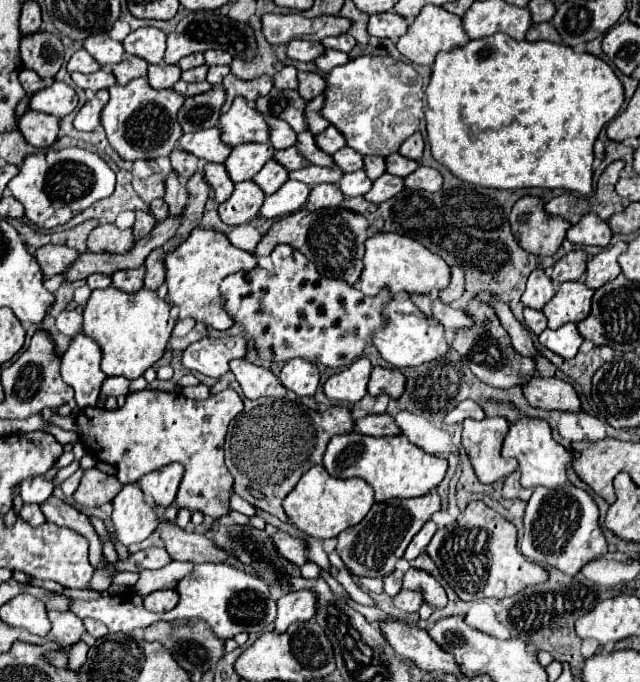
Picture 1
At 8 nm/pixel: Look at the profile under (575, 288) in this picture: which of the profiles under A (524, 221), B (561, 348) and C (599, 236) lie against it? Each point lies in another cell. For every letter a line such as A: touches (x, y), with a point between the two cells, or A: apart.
A: apart
B: touches (561, 325)
C: apart

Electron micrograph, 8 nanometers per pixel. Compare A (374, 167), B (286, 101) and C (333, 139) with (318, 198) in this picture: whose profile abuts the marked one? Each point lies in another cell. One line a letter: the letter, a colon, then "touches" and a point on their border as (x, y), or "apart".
A: apart
B: apart
C: apart

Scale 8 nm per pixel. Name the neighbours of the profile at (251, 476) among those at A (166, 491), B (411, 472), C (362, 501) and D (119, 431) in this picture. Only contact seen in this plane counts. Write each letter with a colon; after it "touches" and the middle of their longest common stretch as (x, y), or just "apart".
A: apart
B: touches (329, 442)
C: touches (293, 488)
D: touches (224, 443)

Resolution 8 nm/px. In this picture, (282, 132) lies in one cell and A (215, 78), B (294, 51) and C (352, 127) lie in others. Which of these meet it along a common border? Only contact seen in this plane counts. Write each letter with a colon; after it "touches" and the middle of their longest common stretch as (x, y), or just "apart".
A: apart
B: apart
C: apart

